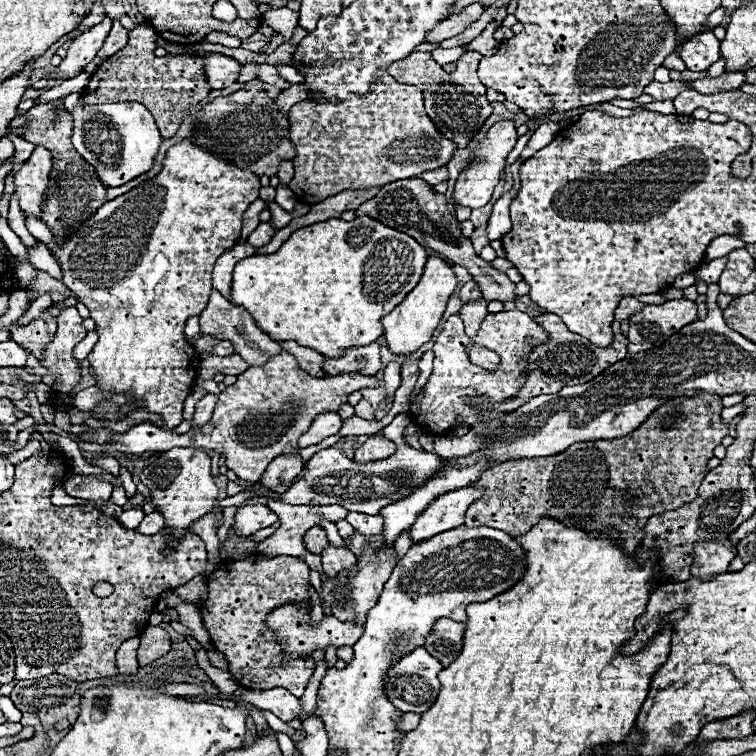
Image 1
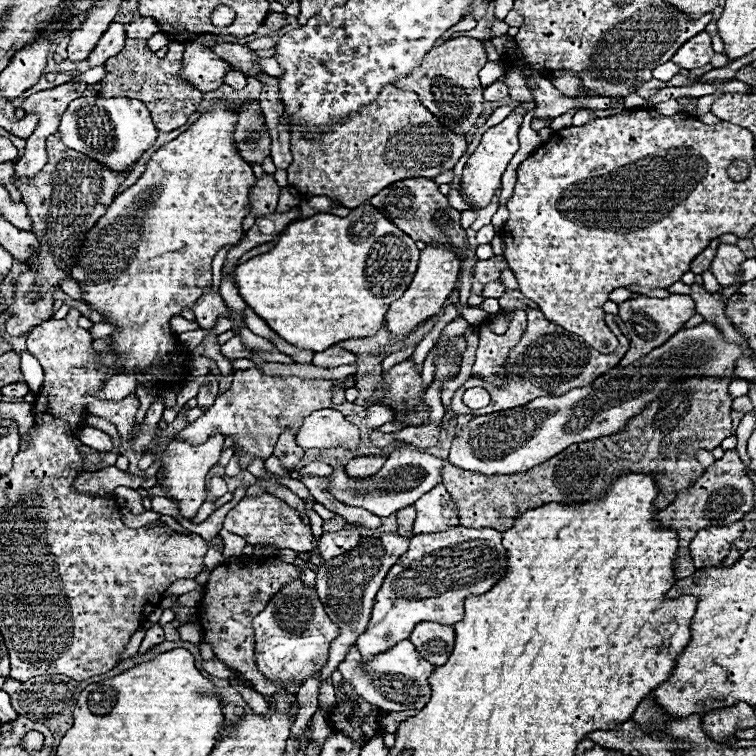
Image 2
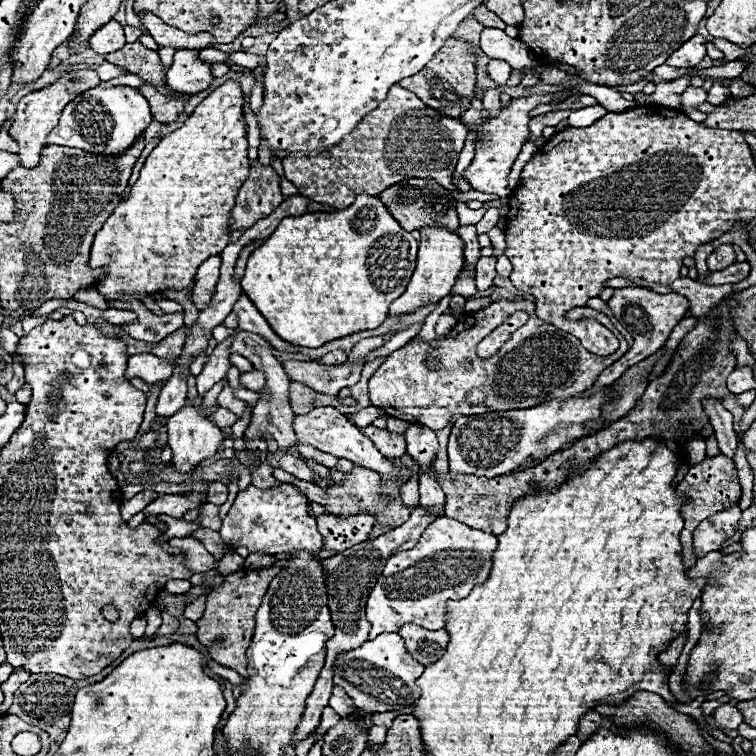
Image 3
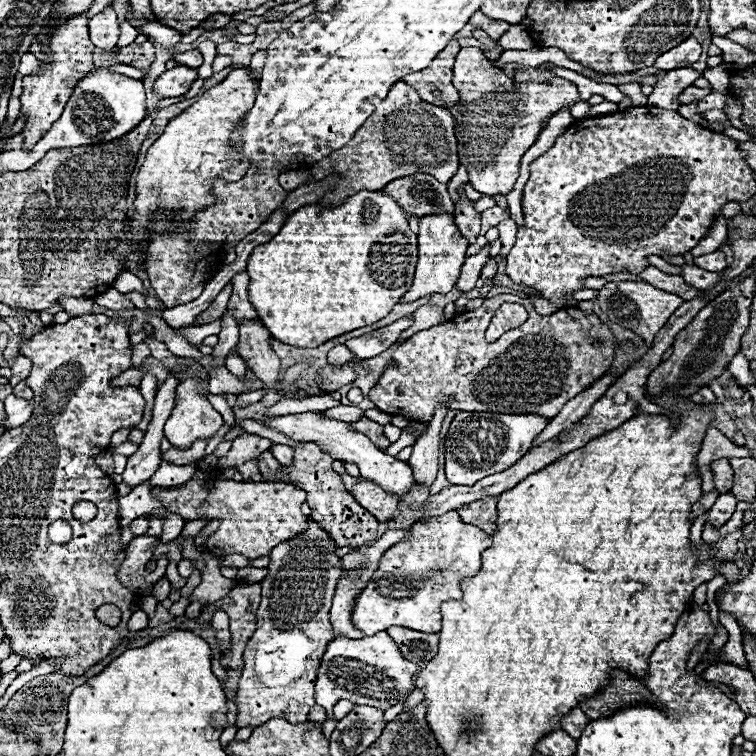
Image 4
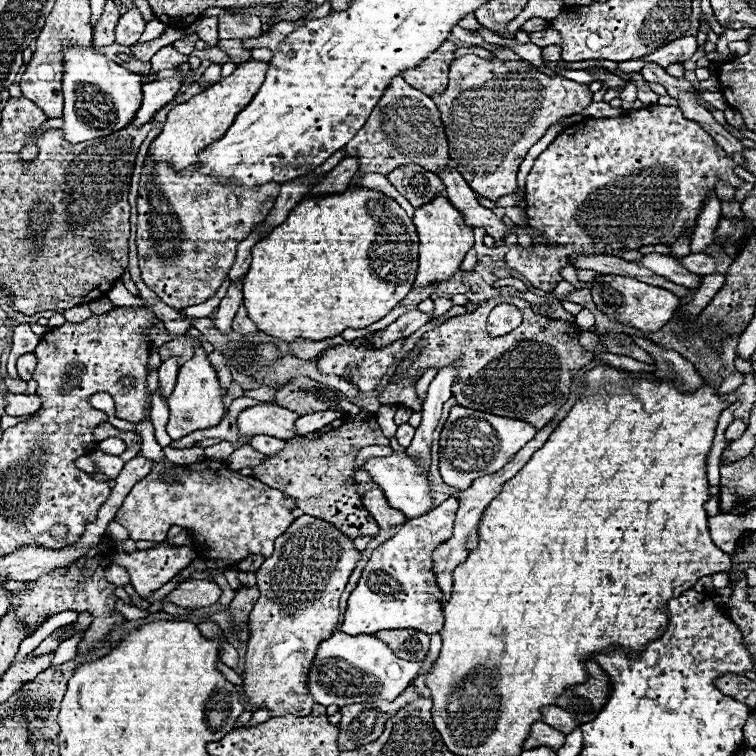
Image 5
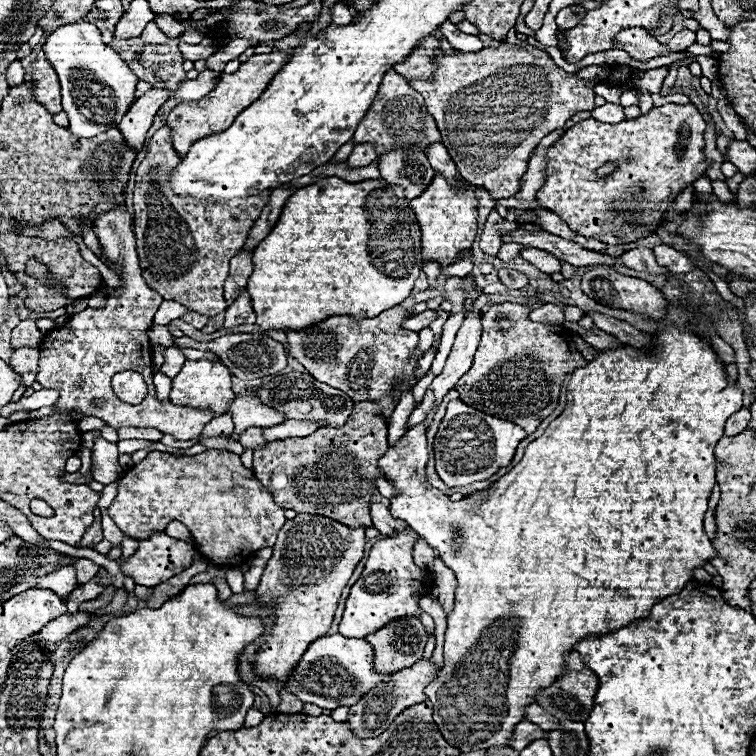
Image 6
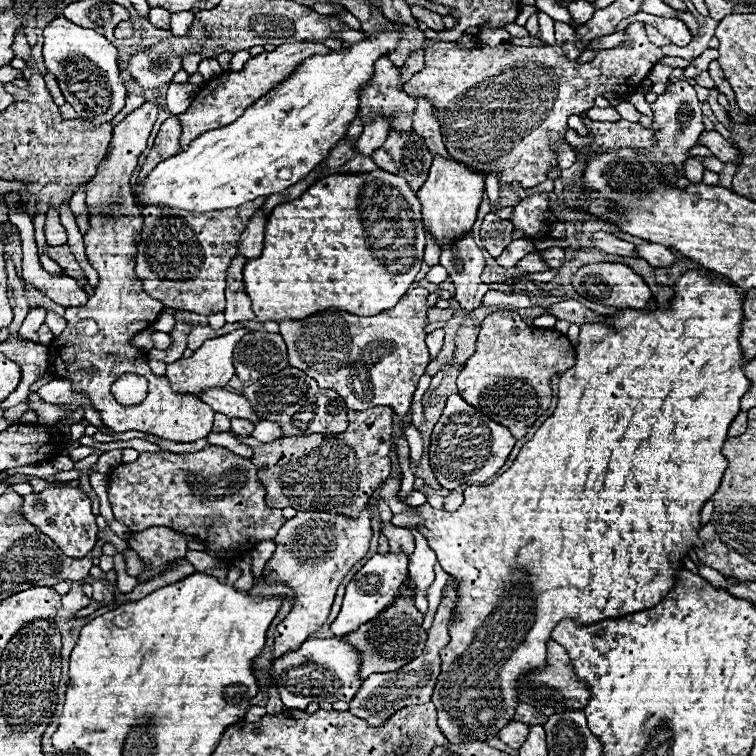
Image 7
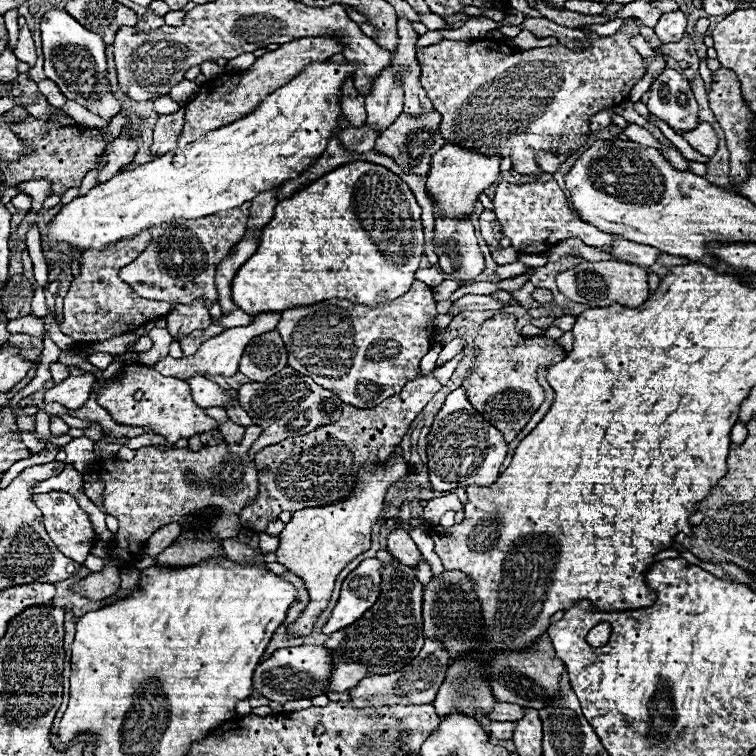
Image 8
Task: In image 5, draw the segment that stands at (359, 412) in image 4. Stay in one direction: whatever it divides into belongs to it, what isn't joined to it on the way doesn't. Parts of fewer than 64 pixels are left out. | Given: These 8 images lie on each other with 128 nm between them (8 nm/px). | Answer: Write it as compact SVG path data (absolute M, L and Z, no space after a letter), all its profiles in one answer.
M326 410L320 414L308 414L296 422L296 432L300 432L300 436L306 436L310 432L316 432L316 430L332 424L334 420L340 420L340 418L344 418L344 414L340 410Z

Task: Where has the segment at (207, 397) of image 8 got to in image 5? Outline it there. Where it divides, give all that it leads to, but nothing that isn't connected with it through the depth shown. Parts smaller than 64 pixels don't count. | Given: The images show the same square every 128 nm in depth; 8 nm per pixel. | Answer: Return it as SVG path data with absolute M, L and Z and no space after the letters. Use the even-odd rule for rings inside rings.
M260 404L240 412L238 428L240 428L240 434L248 434L248 436L266 434L278 440L288 440L298 436L294 432L294 422L298 418L300 416L296 412L290 412L286 408L280 408L274 404ZM222 441L219 444L206 447L204 456L206 456L206 458L216 458L216 460L226 460L234 450L235 448L231 442Z

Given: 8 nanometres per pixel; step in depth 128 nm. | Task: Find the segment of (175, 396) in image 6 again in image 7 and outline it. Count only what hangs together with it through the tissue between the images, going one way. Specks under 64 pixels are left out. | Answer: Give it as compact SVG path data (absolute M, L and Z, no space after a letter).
M240 328L234 330L226 336L218 336L212 340L206 340L190 358L182 358L180 362L174 362L168 366L166 376L172 382L172 390L180 392L180 394L194 394L200 396L204 390L210 388L224 388L228 384L228 380L234 376L234 364L232 364L232 350L236 346L236 342L248 332L248 328Z

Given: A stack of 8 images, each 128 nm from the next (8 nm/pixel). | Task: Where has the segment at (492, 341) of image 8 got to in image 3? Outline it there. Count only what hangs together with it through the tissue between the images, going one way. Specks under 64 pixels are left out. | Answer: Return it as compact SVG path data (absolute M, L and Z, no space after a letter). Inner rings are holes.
M528 300L520 302L494 302L490 308L514 308L524 310L530 314L530 320L512 334L512 338L502 346L502 350L486 360L480 360L476 356L476 344L482 338L482 318L484 310L474 314L460 316L454 330L438 344L434 356L440 358L438 370L428 370L424 360L430 352L430 348L436 342L410 342L406 348L400 348L392 352L386 362L374 372L370 378L370 402L372 406L384 408L390 416L406 420L406 422L418 422L428 426L430 430L442 430L452 416L472 416L472 414L484 414L484 412L500 412L500 410L520 410L528 406L536 406L536 402L546 402L548 398L570 398L572 394L586 392L594 386L600 372L612 362L616 362L620 356L628 352L628 342L624 336L612 326L610 318L602 312L586 308L586 318L596 318L608 330L614 332L614 336L620 340L620 348L610 356L596 356L588 352L578 338L574 338L568 332L558 330L552 324L546 324L540 320L534 312L534 304ZM472 388L482 388L486 392L486 402L480 406L468 406L466 404L466 392Z

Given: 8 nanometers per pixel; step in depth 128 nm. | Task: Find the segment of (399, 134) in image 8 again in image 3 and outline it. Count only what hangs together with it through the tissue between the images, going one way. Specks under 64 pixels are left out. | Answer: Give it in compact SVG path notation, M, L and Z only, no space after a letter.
M408 178L396 186L390 186L378 198L384 202L388 212L398 220L398 224L406 232L422 230L424 226L430 228L446 228L450 232L458 230L458 214L456 214L456 200L452 198L450 190L442 188L436 180L432 178Z

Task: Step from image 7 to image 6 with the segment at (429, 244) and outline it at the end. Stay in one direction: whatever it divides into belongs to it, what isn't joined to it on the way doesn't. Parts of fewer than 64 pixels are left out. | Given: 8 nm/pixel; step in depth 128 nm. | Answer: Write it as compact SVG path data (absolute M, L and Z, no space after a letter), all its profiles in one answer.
M436 262L424 264L424 274L428 276L430 288L436 288L436 286L438 286L438 276L442 274L442 266L440 266L440 264L436 264Z

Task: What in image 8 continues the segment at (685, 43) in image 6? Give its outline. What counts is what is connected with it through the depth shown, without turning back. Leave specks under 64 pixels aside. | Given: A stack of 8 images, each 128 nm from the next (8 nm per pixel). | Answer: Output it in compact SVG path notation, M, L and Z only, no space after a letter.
M670 12L662 14L658 24L654 26L656 36L666 44L666 42L680 42L684 32L686 32L686 16L682 12Z

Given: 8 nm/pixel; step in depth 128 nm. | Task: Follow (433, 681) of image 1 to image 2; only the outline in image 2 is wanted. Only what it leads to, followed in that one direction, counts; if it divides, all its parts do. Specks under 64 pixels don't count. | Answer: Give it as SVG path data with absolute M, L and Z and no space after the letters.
M410 640L398 642L392 650L378 654L372 662L366 662L366 664L362 662L356 646L352 646L338 668L340 668L342 676L354 684L356 692L360 692L368 702L380 706L380 710L386 710L386 712L422 710L432 696L428 678L432 676L434 666L428 660L420 658L420 654L416 652L416 648Z

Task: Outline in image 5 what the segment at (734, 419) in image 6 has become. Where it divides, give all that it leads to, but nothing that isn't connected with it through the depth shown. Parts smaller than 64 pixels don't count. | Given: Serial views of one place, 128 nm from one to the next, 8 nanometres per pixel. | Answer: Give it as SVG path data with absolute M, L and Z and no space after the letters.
M734 420L726 430L726 440L730 440L730 442L738 440L744 434L744 430L746 430L746 424L742 420Z

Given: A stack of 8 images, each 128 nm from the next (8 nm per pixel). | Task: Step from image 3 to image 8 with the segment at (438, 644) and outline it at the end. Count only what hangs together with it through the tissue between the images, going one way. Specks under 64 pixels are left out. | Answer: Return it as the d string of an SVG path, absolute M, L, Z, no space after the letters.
M384 548L376 552L376 558L390 562L382 568L382 592L372 610L368 610L352 626L330 634L326 640L328 650L334 656L334 672L330 678L330 692L344 692L356 686L368 674L390 674L402 670L416 658L424 646L422 632L422 586L416 580L414 568L404 566L392 558Z

